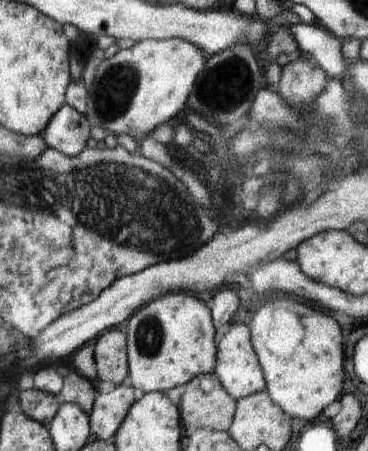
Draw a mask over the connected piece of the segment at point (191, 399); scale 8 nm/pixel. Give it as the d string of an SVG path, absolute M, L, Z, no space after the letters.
M214 371L187 382L178 405L181 422L192 432L196 429L228 431L236 407L236 399L226 392Z

